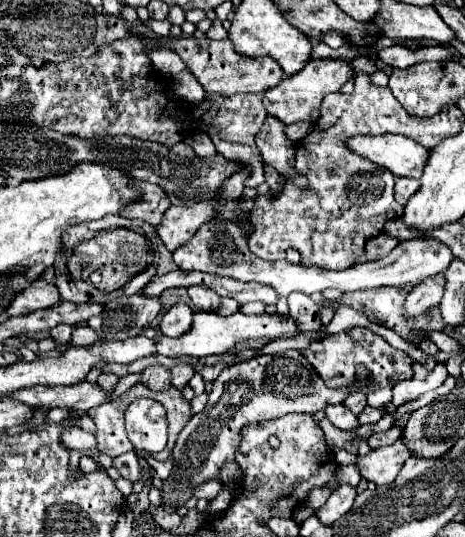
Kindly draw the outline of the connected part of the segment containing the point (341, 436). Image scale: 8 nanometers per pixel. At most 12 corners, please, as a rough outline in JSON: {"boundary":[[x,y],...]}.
{"boundary":[[327,418],[319,422],[330,450],[344,448],[355,430],[336,428]]}

